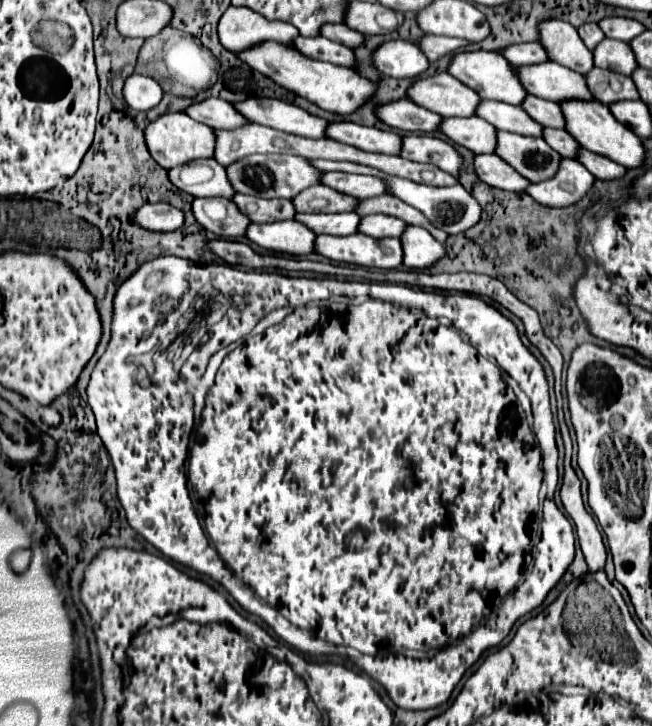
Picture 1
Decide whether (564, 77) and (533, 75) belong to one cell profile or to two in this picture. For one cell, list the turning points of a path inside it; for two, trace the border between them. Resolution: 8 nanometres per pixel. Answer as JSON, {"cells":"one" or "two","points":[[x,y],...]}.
{"cells":"one","points":[[549,75]]}

